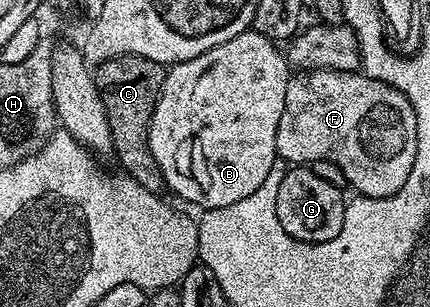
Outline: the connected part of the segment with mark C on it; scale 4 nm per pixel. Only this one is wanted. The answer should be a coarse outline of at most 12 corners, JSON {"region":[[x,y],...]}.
{"region":[[115,56],[94,74],[114,159],[142,188],[167,188],[149,150],[167,68]]}

